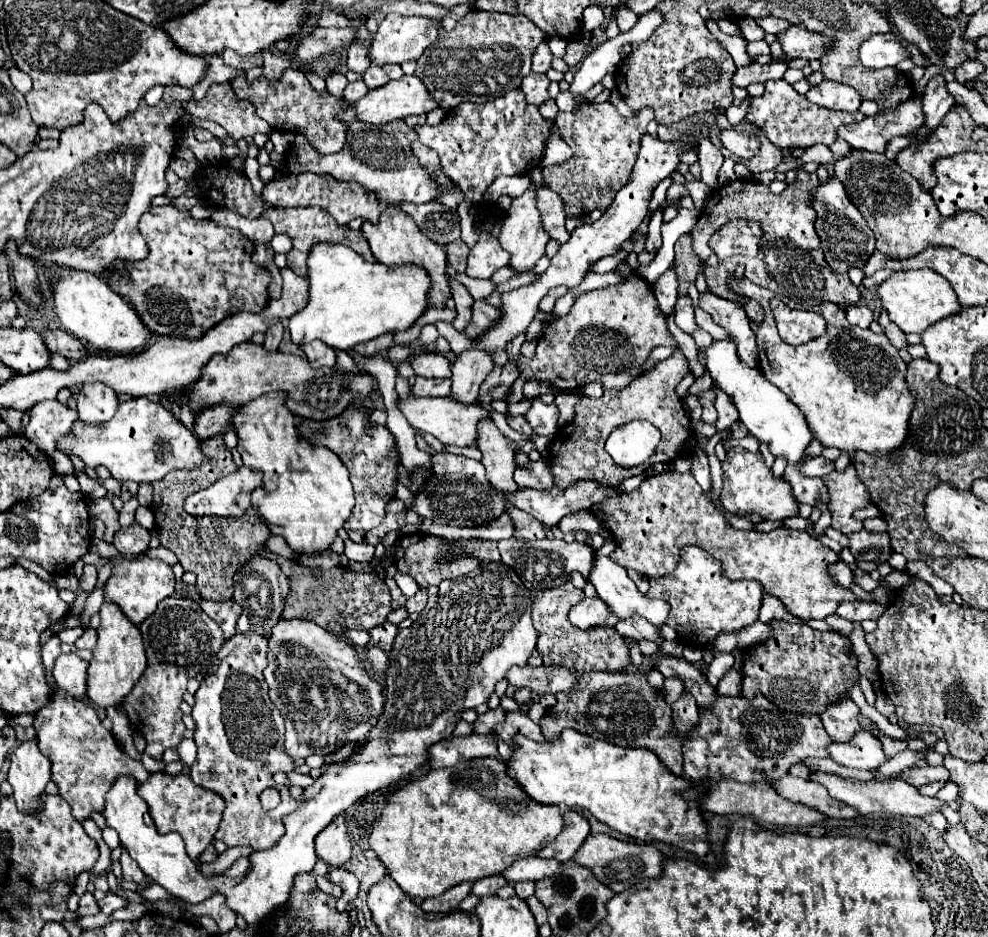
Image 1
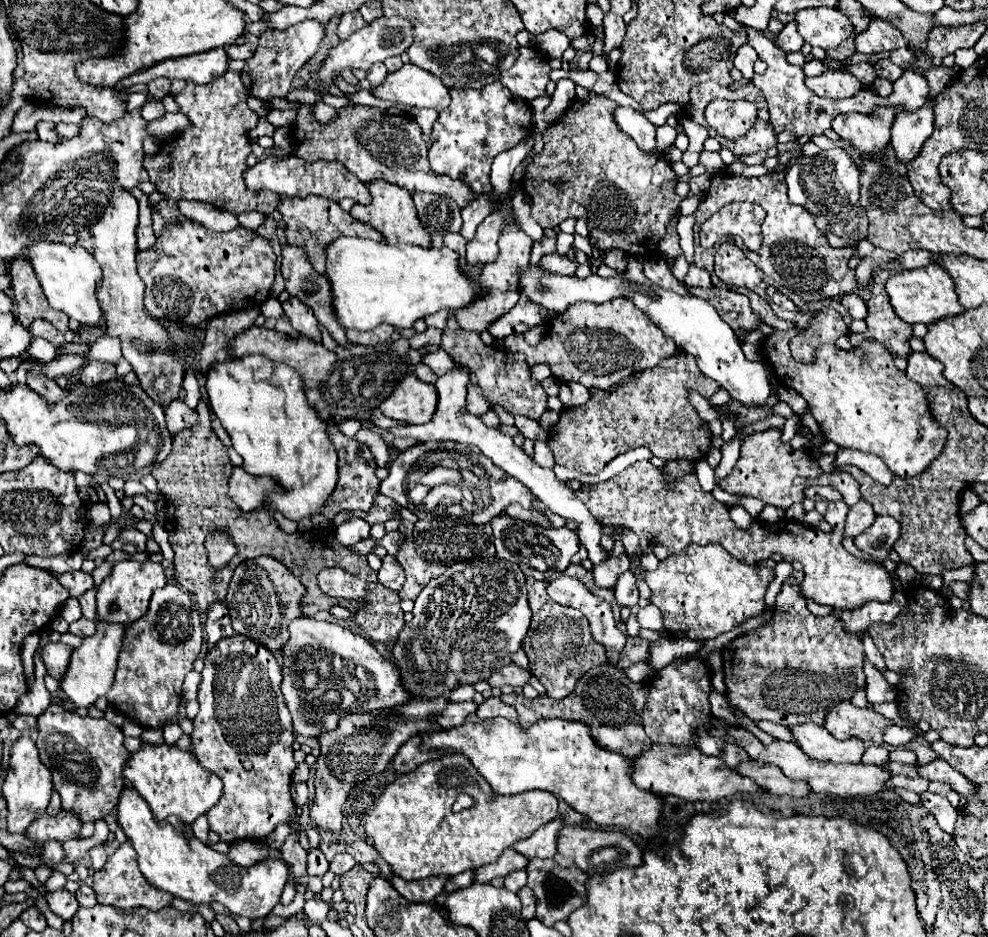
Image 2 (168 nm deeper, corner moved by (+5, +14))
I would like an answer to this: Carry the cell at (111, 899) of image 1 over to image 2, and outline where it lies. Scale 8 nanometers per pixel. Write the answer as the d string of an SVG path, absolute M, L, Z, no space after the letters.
M81 883L81 887L77 889L75 897L77 897L77 901L79 901L81 907L93 907L95 905L95 889L89 887L89 885Z

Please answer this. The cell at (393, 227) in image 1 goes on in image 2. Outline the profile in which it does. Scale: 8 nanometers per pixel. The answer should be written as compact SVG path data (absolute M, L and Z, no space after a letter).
M375 181L369 185L369 191L371 191L371 197L373 201L369 205L355 205L349 213L371 225L373 229L377 229L383 239L391 245L395 243L411 243L411 245L419 245L419 247L431 247L431 235L425 231L425 227L421 225L417 213L415 213L415 205L411 201L411 195L407 193L407 189L399 187L399 185L393 185L393 183L387 183L387 181Z

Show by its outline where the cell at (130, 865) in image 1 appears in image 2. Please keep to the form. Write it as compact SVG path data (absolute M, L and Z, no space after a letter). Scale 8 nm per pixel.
M129 841L121 843L121 847L105 863L103 871L97 871L93 879L95 879L95 891L99 895L103 895L103 897L97 897L97 901L103 903L103 905L113 905L121 911L133 911L135 907L147 907L147 909L159 911L159 909L167 907L173 899L173 897L169 897L169 893L163 893L163 891L159 891L159 889L155 889L153 885L147 883L147 879L143 877L143 873L137 867L135 849Z

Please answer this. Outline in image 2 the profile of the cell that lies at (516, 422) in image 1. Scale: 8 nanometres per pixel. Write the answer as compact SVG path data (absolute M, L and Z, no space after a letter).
M523 415L515 417L515 427L523 433L523 437L527 437L531 441L535 441L535 439L543 439L545 441L549 437L547 431L541 431L537 421L531 421L529 417L523 417Z

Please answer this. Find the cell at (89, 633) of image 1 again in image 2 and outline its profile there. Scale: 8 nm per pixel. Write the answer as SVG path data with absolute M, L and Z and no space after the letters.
M81 617L79 621L75 621L75 623L69 625L69 631L71 631L73 635L77 635L77 637L93 635L93 633L95 633L95 621L89 621L89 619Z

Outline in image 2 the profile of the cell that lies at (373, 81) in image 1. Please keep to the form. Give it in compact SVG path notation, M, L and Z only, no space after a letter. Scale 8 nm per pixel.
M375 63L375 65L367 71L367 81L375 87L375 85L379 85L379 83L385 79L385 75L387 75L385 65L383 65L383 63Z

